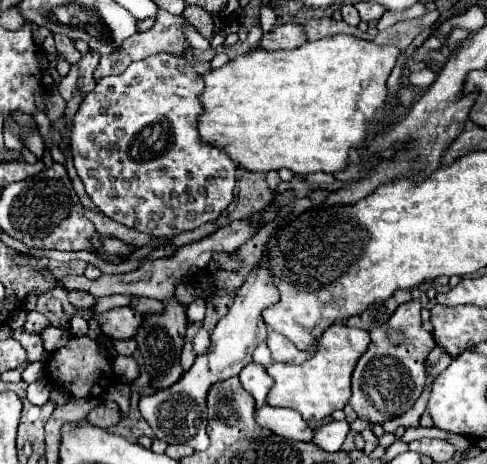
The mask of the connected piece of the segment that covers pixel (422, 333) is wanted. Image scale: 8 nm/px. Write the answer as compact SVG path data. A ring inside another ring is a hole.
M411 299L401 305L385 327L377 327L371 331L371 345L367 353L357 361L353 371L353 395L349 405L359 415L359 419L369 423L383 423L395 417L401 417L405 411L413 407L419 399L425 385L425 359L429 351L435 347L435 339L429 331L423 329L421 321L421 305ZM387 329L397 329L403 333L403 343L395 345L387 337Z

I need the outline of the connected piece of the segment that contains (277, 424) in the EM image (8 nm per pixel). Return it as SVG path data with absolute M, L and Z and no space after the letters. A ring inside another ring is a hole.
M265 405L255 409L255 421L261 427L271 429L275 435L285 439L293 439L293 441L313 439L313 429L293 409L277 409L277 407Z

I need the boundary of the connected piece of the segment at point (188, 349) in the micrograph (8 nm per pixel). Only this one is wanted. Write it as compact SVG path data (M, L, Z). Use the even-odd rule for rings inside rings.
M187 341L187 343L183 345L183 353L181 353L181 365L183 365L183 369L185 369L185 371L193 365L193 359L195 359L193 341Z

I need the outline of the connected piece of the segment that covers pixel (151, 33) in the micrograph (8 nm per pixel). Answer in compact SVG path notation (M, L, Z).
M159 9L159 17L157 17L155 25L153 25L149 31L125 39L125 43L123 43L117 51L113 51L113 53L101 57L101 61L99 61L97 69L95 69L95 81L103 79L103 77L107 77L107 75L119 75L119 73L123 73L123 71L127 69L127 65L131 65L133 61L141 61L141 59L147 59L147 57L157 55L157 53L175 53L175 55L181 55L181 53L187 49L187 39L185 39L185 35L183 35L181 27L189 27L189 23L185 23L179 15L171 15L171 13L167 13L165 9Z

